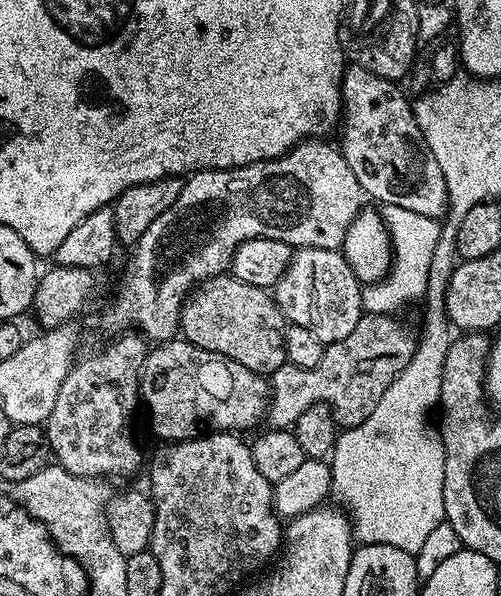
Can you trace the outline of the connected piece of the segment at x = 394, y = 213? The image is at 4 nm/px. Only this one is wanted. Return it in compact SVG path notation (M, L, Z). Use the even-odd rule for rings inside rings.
M386 204L382 207L383 220L390 232L392 248L392 264L387 278L363 288L363 309L370 315L390 315L405 304L419 299L430 287L429 278L436 254L439 254L440 230L439 220L416 214L413 210L402 209L401 206Z

